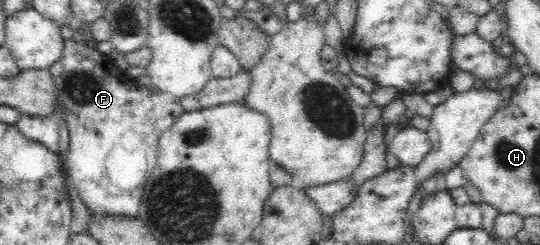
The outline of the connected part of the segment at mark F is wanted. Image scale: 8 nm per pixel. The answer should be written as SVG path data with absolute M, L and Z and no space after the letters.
M66 39L60 60L50 65L47 71L56 95L53 112L58 118L65 120L68 129L69 176L72 176L84 205L97 216L108 213L121 214L128 218L138 217L143 186L156 168L160 135L183 113L182 107L175 99L139 85L131 73L114 68L105 53L88 43Z

